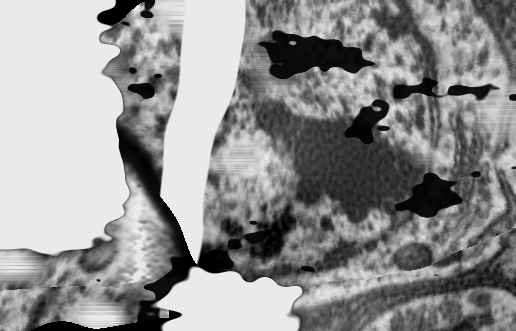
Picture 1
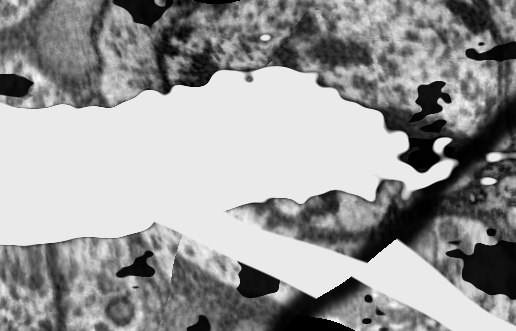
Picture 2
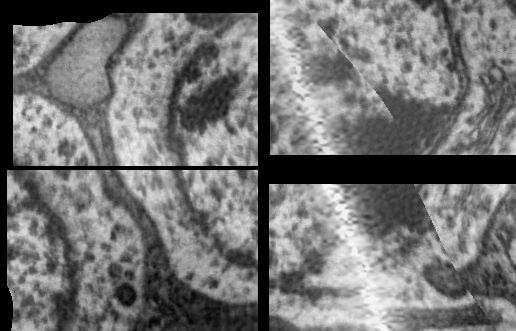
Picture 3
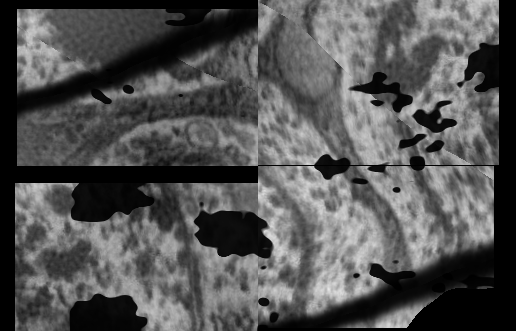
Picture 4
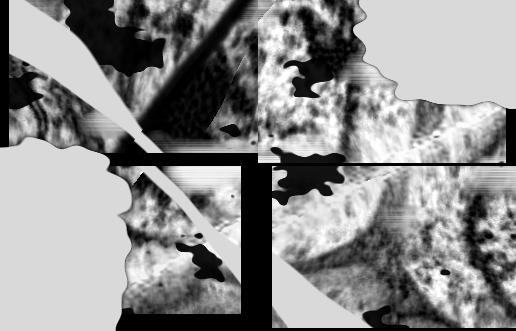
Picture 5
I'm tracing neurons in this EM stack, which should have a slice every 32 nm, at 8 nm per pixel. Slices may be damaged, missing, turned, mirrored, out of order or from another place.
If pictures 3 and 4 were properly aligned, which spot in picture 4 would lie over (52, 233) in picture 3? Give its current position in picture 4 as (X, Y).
(298, 233)

